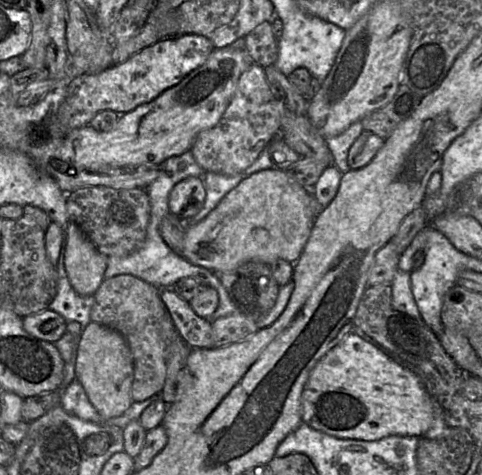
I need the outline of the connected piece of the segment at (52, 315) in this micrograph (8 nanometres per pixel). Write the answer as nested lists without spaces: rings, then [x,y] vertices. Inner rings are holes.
[[[46,309],[22,318],[24,330],[33,337],[54,343],[67,332],[67,322],[57,312]]]

